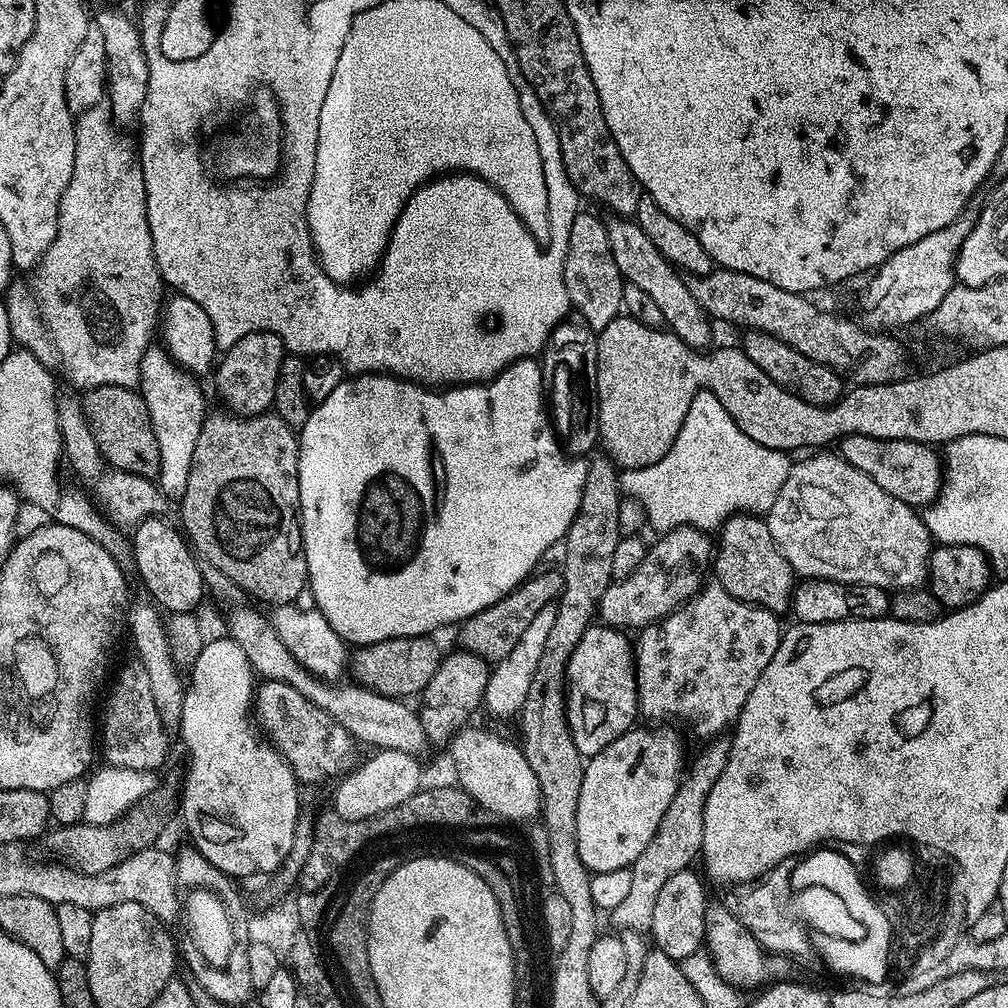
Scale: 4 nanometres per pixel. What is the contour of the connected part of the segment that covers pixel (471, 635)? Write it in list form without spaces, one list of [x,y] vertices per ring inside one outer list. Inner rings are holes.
[[[563,571],[539,572],[523,580],[513,592],[506,594],[498,602],[494,602],[494,606],[486,606],[486,610],[463,620],[458,628],[460,631],[459,647],[489,662],[504,660],[506,654],[510,654],[510,650],[518,646],[518,638],[522,638],[526,626],[534,622],[534,614],[538,614],[538,610],[555,605],[560,598],[561,590],[564,589]]]

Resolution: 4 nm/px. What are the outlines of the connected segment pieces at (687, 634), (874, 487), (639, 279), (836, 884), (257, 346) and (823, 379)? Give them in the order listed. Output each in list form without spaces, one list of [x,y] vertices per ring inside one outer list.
[[[718,582],[711,583],[705,583],[687,604],[675,608],[663,620],[647,625],[634,640],[639,715],[681,716],[692,723],[698,735],[708,736],[704,738],[719,737],[727,724],[735,725],[746,698],[750,698],[750,690],[754,690],[754,682],[770,666],[770,658],[774,658],[782,635],[781,617],[777,613],[742,602]]]
[[[820,450],[815,454],[808,454],[805,460],[796,460],[792,469],[788,471],[786,482],[778,494],[778,498],[772,501],[772,508],[766,513],[768,529],[774,538],[774,542],[780,548],[781,554],[790,562],[793,572],[800,578],[811,578],[814,580],[837,580],[843,584],[869,584],[878,586],[885,590],[907,590],[923,585],[928,578],[928,560],[932,556],[934,541],[924,525],[924,517],[913,505],[894,498],[890,493],[878,486],[874,478],[870,478],[862,470],[858,470],[846,462],[843,456],[832,450]]]
[[[612,218],[607,221],[607,226],[610,250],[614,254],[614,262],[618,262],[618,270],[623,274],[625,281],[638,286],[640,290],[646,290],[646,294],[654,298],[654,302],[662,310],[664,324],[678,339],[694,349],[707,349],[713,343],[711,342],[713,321],[706,315],[704,307],[694,298],[694,294],[690,294],[687,279],[660,253],[658,246],[654,246],[654,242],[646,238],[646,230],[642,230],[635,219]]]
[[[825,847],[809,851],[803,858],[797,859],[792,870],[793,889],[818,889],[838,894],[838,898],[846,902],[846,910],[850,910],[850,914],[854,914],[854,918],[858,918],[858,922],[862,922],[864,927],[864,936],[860,940],[839,940],[833,936],[817,935],[817,940],[816,937],[814,940],[814,952],[824,959],[824,964],[830,971],[837,972],[840,976],[853,976],[856,982],[863,982],[868,986],[880,986],[876,984],[882,983],[890,971],[888,913],[881,905],[880,908],[876,905],[875,898],[868,893],[867,886],[860,880],[863,880],[861,873],[857,872],[851,860],[846,859],[841,852],[834,852],[831,848]]]
[[[245,331],[244,337],[219,357],[214,368],[216,388],[224,399],[223,407],[237,416],[258,416],[269,411],[276,402],[278,374],[285,355],[286,349],[278,334]]]
[[[748,330],[743,333],[742,347],[750,362],[758,366],[778,386],[782,386],[787,392],[793,392],[798,398],[802,398],[811,404],[823,404],[825,406],[836,403],[846,391],[846,380],[841,373],[835,372],[830,366],[822,362],[814,362],[806,354],[802,354],[797,348],[792,348],[786,342],[782,342],[777,336],[771,336],[769,332],[757,332]]]

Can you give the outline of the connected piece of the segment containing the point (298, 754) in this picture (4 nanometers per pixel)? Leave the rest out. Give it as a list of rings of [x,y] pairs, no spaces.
[[[264,680],[254,697],[254,716],[267,739],[292,768],[301,785],[316,784],[332,776],[352,752],[354,738],[326,710],[306,698],[294,686],[277,680]]]

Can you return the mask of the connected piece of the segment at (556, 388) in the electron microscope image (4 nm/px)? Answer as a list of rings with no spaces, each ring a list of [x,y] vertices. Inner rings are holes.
[[[568,318],[553,328],[542,353],[543,367],[550,377],[552,427],[561,445],[572,454],[591,453],[591,448],[597,447],[600,439],[596,389],[596,338],[597,333],[587,324],[576,318]]]

